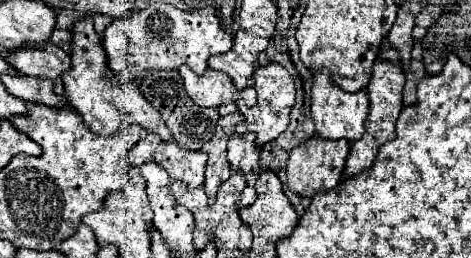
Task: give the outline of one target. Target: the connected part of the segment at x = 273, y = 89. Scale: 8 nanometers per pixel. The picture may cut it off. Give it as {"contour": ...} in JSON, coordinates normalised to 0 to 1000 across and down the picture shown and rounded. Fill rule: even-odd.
{"contour":[[[567,248],[563,264],[546,264],[537,287],[537,310],[541,310],[537,341],[546,349],[546,403],[520,426],[520,473],[524,473],[524,504],[546,527],[541,550],[554,574],[609,504],[614,434],[626,403],[626,326],[614,279],[597,248]]]}

